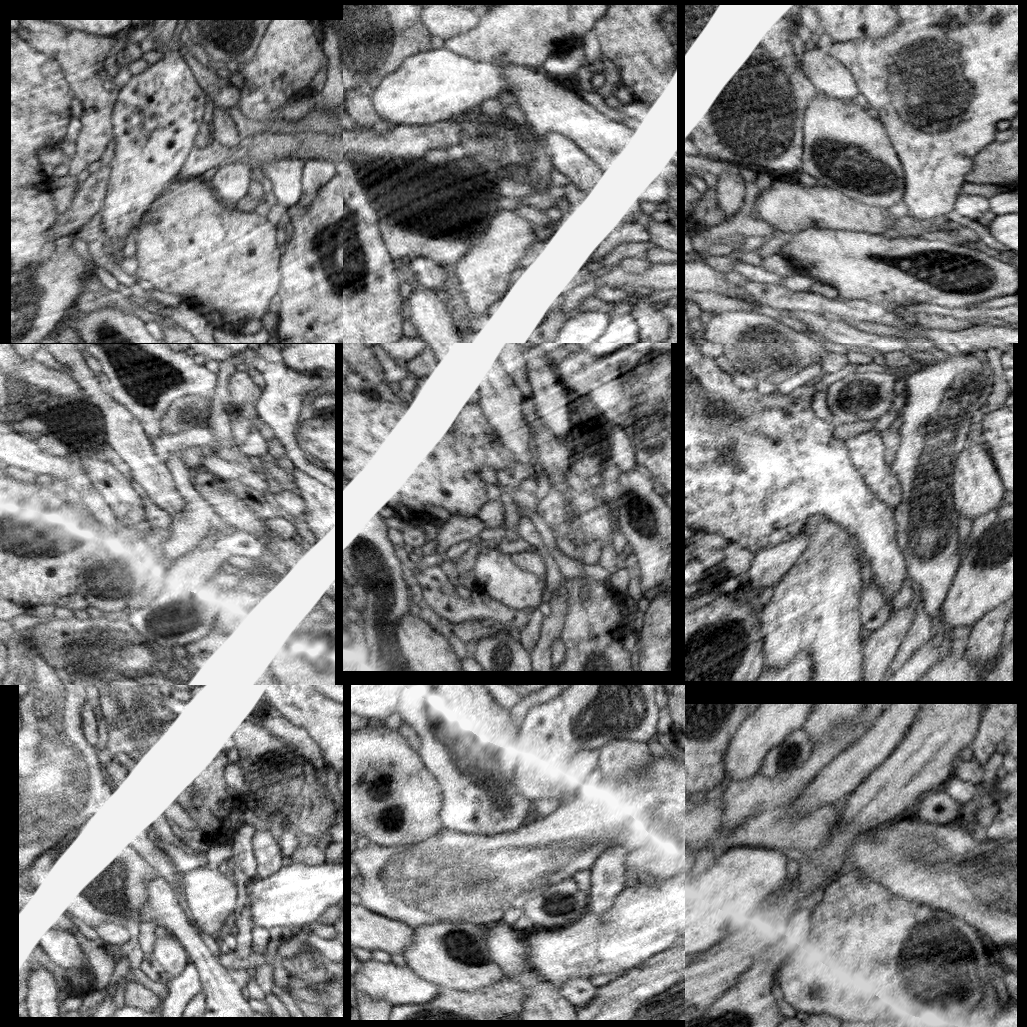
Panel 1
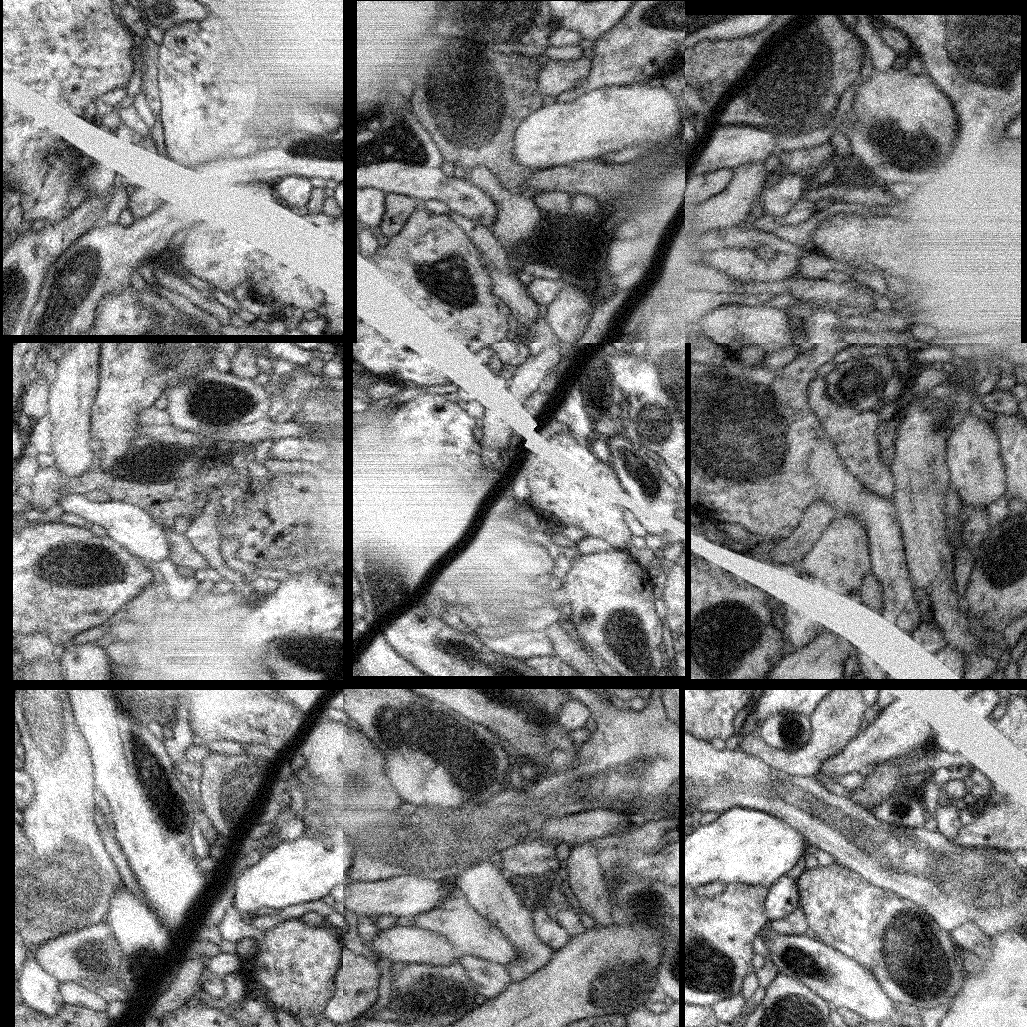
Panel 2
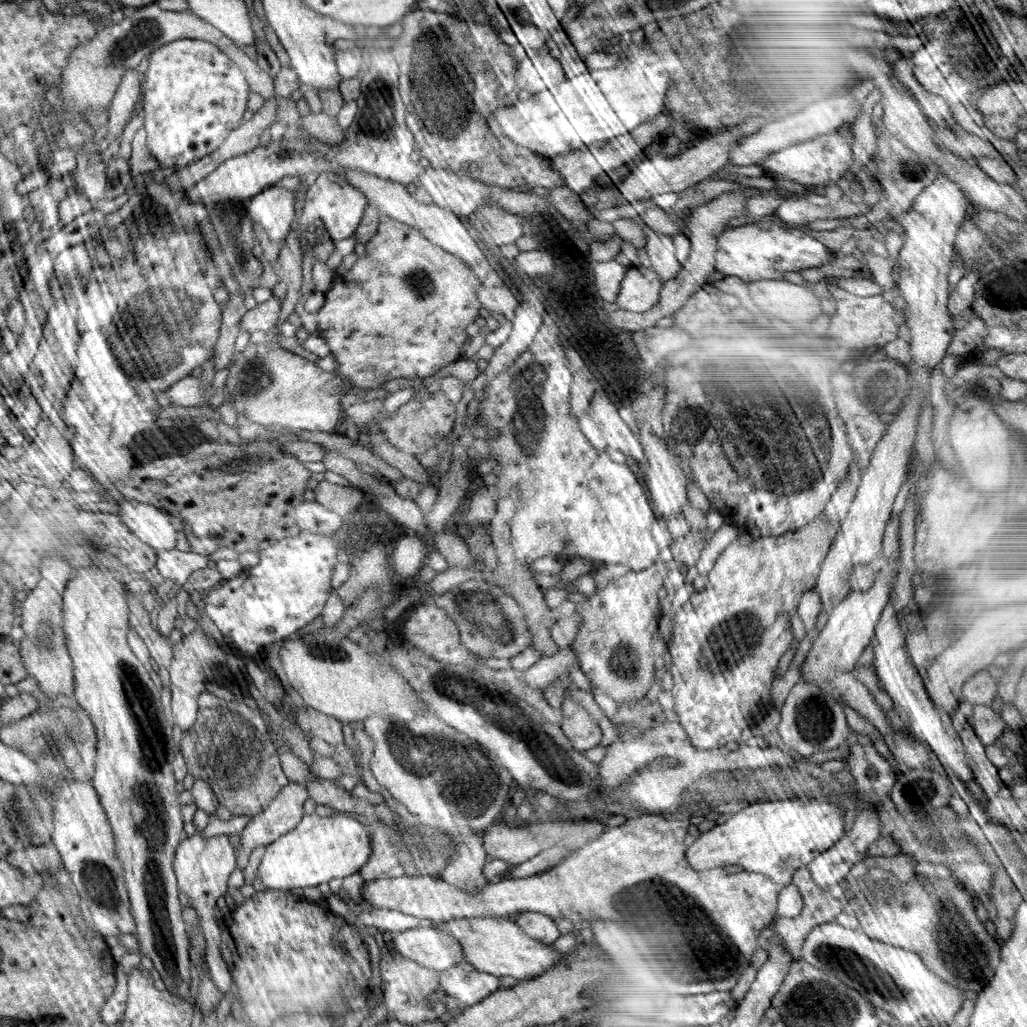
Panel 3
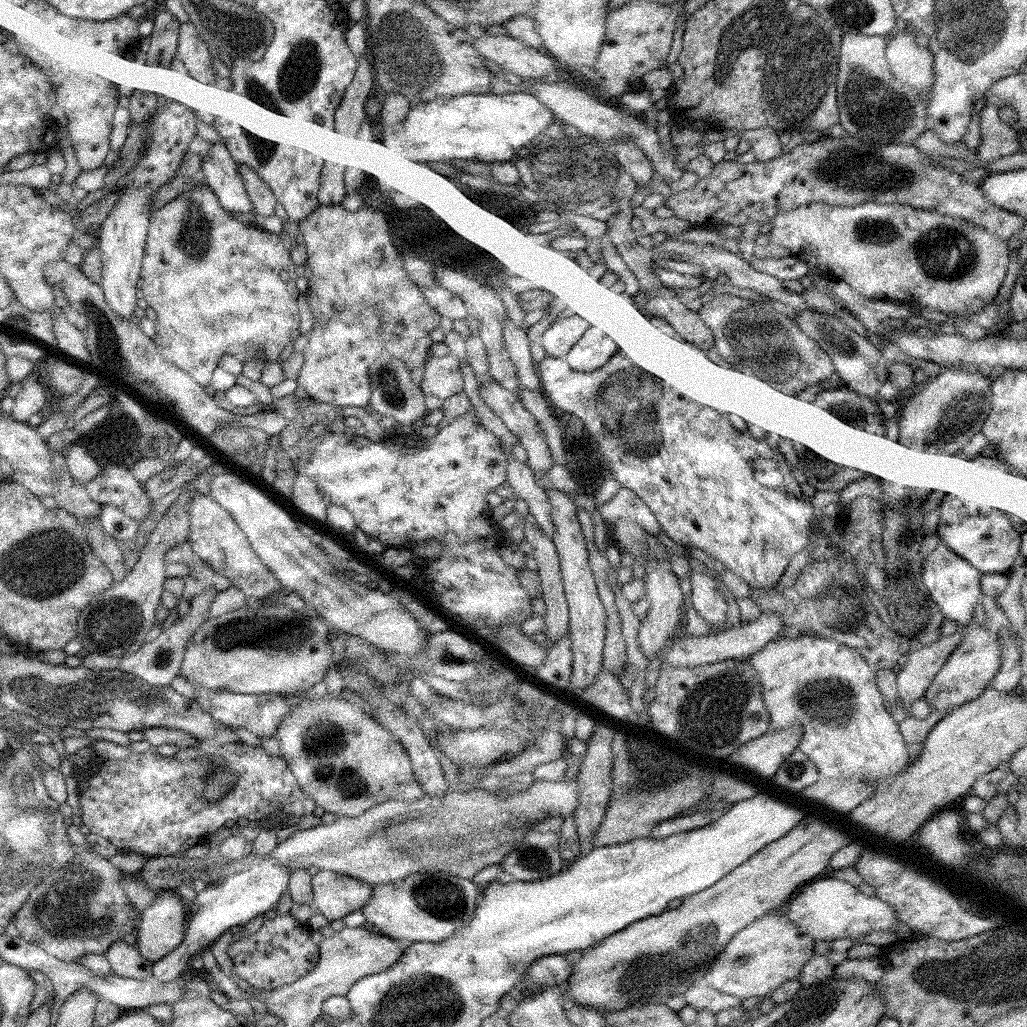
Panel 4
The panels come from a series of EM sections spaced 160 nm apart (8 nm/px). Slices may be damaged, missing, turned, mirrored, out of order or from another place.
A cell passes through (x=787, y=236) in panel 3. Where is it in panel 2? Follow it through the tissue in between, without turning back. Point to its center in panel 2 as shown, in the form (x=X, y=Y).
(x=741, y=262)

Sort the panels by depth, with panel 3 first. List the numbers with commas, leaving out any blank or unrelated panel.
3, 2, 1, 4

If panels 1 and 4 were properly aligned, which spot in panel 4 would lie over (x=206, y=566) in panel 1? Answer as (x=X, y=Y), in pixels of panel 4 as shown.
(x=222, y=586)

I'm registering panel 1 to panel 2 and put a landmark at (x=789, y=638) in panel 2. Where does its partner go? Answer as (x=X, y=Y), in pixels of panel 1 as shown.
(x=787, y=629)

